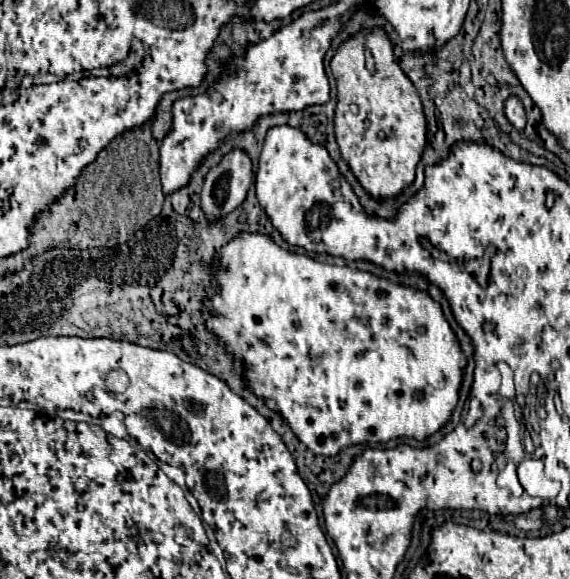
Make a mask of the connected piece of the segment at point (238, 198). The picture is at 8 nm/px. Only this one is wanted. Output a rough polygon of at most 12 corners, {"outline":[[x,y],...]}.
{"outline":[[232,149],[214,165],[202,189],[210,221],[246,199],[252,161]]}

